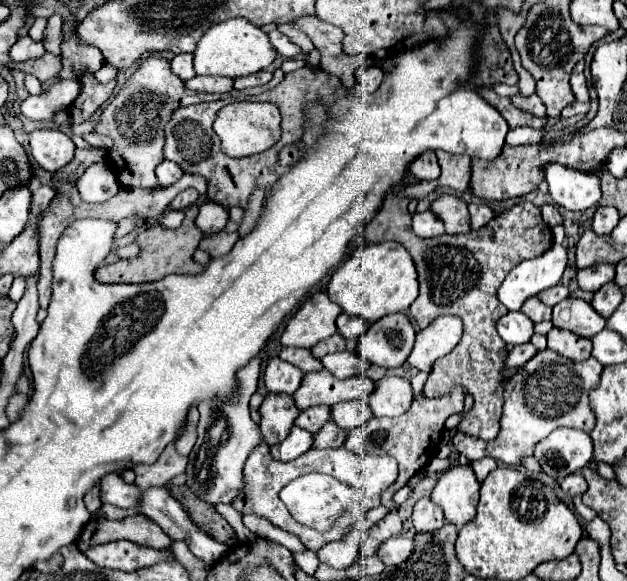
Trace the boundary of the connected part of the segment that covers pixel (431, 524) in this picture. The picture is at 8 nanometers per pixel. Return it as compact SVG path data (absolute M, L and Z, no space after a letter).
M422 498L414 506L412 522L414 522L416 532L428 534L428 532L436 532L444 526L444 514L440 512L440 508L436 508L436 504L432 504L430 498Z

